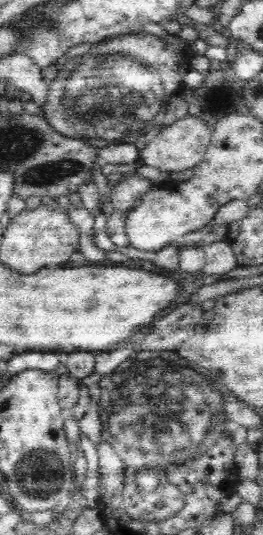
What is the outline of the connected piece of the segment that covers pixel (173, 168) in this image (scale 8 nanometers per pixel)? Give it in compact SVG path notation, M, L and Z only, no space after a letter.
M185 116L164 128L141 151L140 161L143 165L155 167L160 171L173 173L196 167L208 146L210 146L212 129L199 117Z

